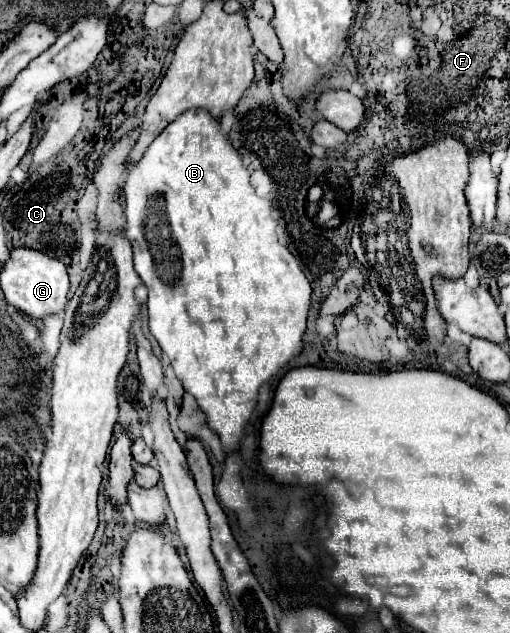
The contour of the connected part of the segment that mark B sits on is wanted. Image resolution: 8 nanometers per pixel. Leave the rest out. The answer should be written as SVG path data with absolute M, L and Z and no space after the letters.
M188 110L188 112L180 114L174 122L170 122L154 138L154 142L148 146L146 154L128 168L126 182L124 182L122 190L124 190L124 206L126 206L126 218L128 218L126 238L130 240L130 244L134 248L134 268L136 268L138 276L142 278L144 286L148 288L150 332L158 340L162 352L170 358L172 368L174 368L176 376L182 380L186 392L190 392L196 398L198 406L206 414L208 426L214 432L218 432L224 450L230 452L238 444L238 440L242 436L242 428L248 422L248 418L256 406L258 388L266 380L270 380L294 354L298 354L302 350L302 334L306 330L306 316L308 316L310 294L312 294L310 282L304 276L304 272L300 270L300 266L298 266L296 258L290 254L290 250L284 248L282 244L278 244L276 220L272 218L270 200L260 198L256 194L254 186L250 184L250 172L242 164L240 154L230 144L228 136L222 132L218 118L208 114L208 110Z

